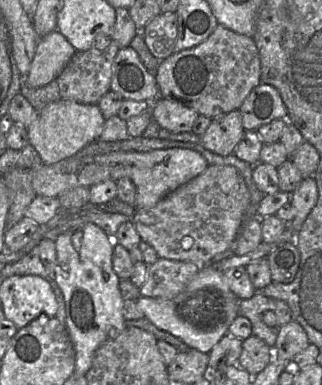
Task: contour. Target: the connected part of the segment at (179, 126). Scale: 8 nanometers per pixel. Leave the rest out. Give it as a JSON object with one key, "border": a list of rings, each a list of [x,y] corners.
{"border":[[[158,98],[152,110],[152,118],[164,129],[174,132],[190,132],[198,113],[172,99]]]}

